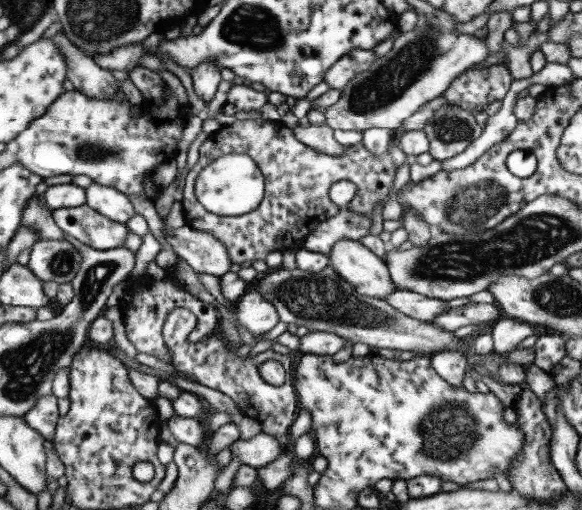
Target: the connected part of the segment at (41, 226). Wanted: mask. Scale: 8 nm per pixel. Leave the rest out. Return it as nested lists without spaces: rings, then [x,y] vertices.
[[[33,196],[24,207],[21,225],[32,227],[37,232],[37,240],[64,239],[63,231],[54,222],[53,214],[48,207],[39,201],[40,196]]]

